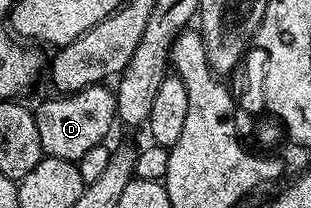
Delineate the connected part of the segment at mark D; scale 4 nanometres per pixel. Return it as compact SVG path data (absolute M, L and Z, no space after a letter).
M106 84L86 86L83 90L77 90L75 94L54 96L58 98L50 98L47 102L40 103L38 108L36 107L33 113L40 134L43 155L77 164L84 156L84 152L88 152L88 148L96 148L107 141L106 137L109 136L110 129L118 118L118 99L115 91L111 87L109 90L108 87L109 85Z

